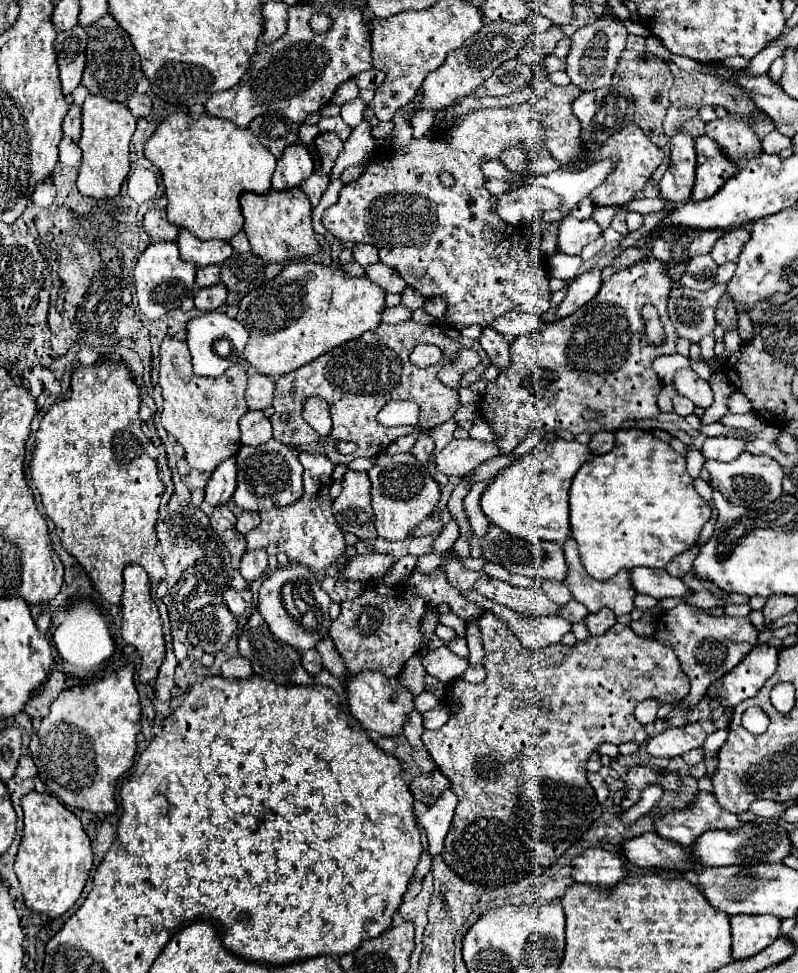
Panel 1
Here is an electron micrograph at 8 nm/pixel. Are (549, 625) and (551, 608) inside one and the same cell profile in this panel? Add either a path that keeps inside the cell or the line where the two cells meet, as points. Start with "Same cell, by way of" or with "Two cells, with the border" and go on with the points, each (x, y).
Two cells, with the border (535, 619), (544, 616), (559, 615)

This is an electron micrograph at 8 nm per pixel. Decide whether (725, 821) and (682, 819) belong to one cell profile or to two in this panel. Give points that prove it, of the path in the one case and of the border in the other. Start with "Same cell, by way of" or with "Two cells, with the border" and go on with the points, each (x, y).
Same cell, by way of (710, 819), (683, 818)

